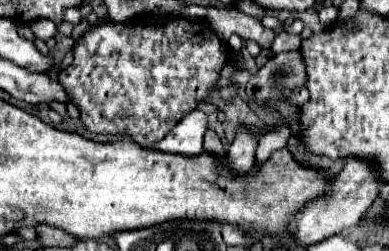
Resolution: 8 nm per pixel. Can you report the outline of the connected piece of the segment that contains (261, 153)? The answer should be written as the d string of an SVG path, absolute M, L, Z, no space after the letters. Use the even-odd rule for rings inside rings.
M278 123L272 129L268 129L260 137L260 143L258 143L258 149L256 149L256 161L266 161L272 155L272 151L282 149L288 143L290 133L292 133L292 129L290 129L288 123Z

